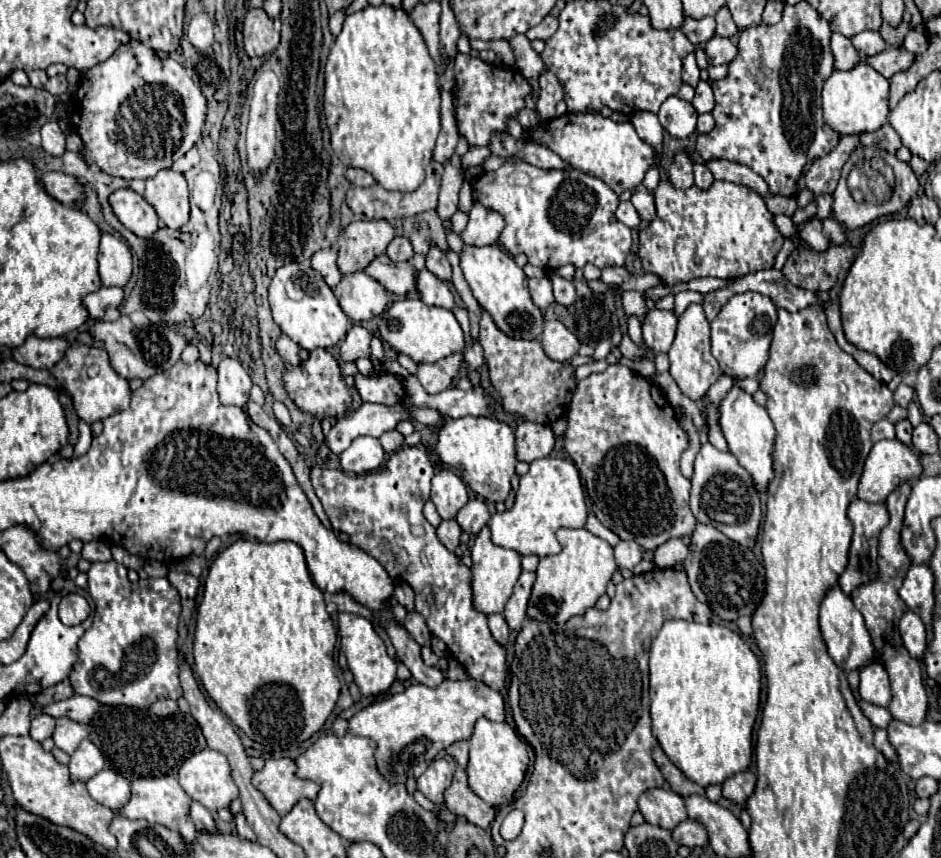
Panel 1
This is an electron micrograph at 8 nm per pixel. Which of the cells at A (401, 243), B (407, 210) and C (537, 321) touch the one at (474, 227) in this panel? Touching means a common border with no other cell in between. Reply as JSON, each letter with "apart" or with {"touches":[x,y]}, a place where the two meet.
{"A":"apart","B":"apart","C":{"touches":[479,246]}}

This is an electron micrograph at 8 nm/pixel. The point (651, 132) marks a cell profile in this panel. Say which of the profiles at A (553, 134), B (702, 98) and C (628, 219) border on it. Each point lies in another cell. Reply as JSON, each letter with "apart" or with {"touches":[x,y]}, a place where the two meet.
{"A":{"touches":[641,139]},"B":"apart","C":"apart"}

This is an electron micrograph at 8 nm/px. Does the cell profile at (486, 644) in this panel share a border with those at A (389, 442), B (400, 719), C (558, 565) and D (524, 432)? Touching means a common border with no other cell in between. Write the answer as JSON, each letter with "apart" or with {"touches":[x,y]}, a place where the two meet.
{"A":{"touches":[397,449]},"B":{"touches":[485,684]},"C":"apart","D":"apart"}

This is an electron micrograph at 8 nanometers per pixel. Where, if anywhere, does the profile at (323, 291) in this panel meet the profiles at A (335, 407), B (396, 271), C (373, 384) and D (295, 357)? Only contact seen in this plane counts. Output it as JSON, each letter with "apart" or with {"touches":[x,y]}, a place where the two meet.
{"A":{"touches":[321,348]},"B":"apart","C":"apart","D":{"touches":[295,342]}}

